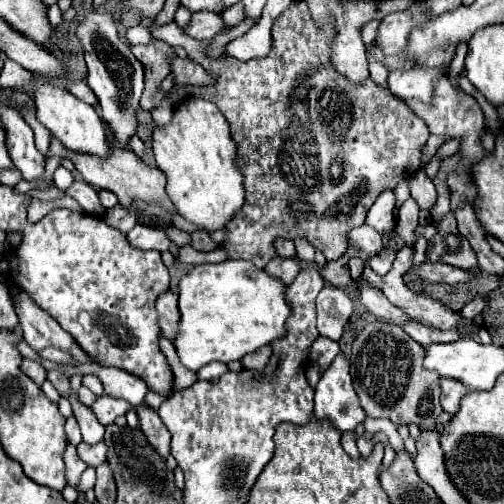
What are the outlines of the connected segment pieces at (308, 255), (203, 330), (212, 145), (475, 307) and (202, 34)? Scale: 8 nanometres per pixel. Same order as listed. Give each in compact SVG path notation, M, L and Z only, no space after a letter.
M295 237L293 243L295 243L295 249L297 249L297 257L299 257L299 259L313 261L313 257L315 257L315 249L313 249L313 245L311 245L305 237Z
M227 259L223 263L201 263L195 265L193 271L181 277L179 281L179 331L175 335L175 349L181 363L191 369L199 371L203 365L221 361L229 363L241 359L245 353L251 353L263 345L269 345L273 339L283 337L285 319L289 317L291 309L285 301L285 285L275 281L273 277L265 275L261 269L253 267L249 261L235 261Z
M187 99L181 107L175 107L173 121L167 127L157 127L153 133L153 155L157 167L167 177L167 195L173 201L177 213L191 221L195 227L213 233L217 229L225 229L225 225L243 209L245 205L245 187L243 173L237 163L237 143L231 137L231 129L221 111L203 99Z
M475 297L473 301L469 301L469 303L463 307L461 315L463 315L465 319L473 319L475 315L479 315L479 313L483 311L483 307L485 307L485 301L483 301L481 297Z
M199 11L199 13L193 13L191 17L191 23L189 27L185 29L187 35L195 37L195 39L213 39L215 35L223 33L227 27L221 19L219 13L213 13L213 11Z

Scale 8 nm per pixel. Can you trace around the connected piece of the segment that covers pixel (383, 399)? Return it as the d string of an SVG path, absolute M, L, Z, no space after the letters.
M373 321L367 323L357 339L353 341L351 349L351 375L353 375L353 387L359 395L361 407L367 413L367 417L387 417L395 425L417 425L423 431L437 429L437 417L443 413L443 407L439 405L439 375L433 375L431 371L423 369L423 347L413 341L401 327L389 327L387 323Z

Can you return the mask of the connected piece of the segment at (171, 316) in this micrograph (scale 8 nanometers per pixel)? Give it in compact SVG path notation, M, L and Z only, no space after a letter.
M165 291L155 301L157 323L161 333L173 341L173 331L177 331L177 295L173 291Z

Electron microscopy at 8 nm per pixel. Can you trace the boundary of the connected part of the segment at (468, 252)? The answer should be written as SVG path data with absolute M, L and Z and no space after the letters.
M451 213L437 223L437 229L439 233L429 241L429 259L433 263L441 261L463 271L471 271L473 267L477 267L477 255L469 241L459 233L455 217Z

